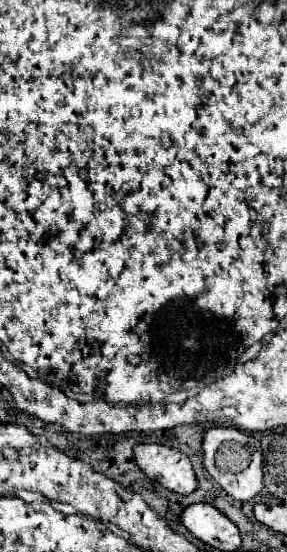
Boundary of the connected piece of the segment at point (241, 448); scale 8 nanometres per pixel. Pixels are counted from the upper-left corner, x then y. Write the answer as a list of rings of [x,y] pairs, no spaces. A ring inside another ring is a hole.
[[[211,427],[203,437],[203,465],[211,479],[237,501],[251,501],[263,487],[263,455],[259,441],[235,427]]]

